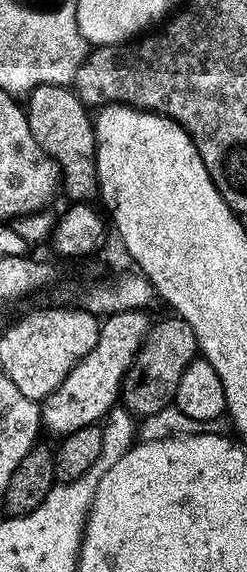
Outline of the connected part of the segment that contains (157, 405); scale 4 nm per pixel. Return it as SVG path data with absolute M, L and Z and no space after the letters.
M171 316L149 329L148 335L140 346L140 352L134 359L132 367L136 373L136 407L131 411L136 416L147 416L157 413L176 401L178 380L182 380L182 372L188 363L197 357L196 337L190 328L178 316Z

